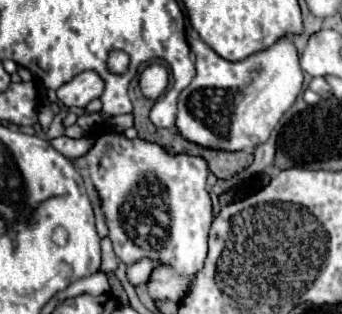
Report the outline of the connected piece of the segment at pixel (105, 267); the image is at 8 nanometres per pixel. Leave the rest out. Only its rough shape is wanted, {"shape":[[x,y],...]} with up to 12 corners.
{"shape":[[109,239],[101,241],[101,273],[115,273],[119,259]]}

